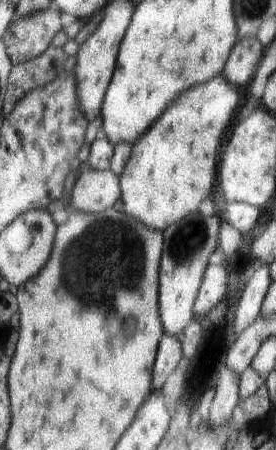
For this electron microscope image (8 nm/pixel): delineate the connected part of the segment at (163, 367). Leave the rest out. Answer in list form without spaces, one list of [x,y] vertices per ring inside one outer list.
[[[166,333],[161,347],[159,347],[158,363],[154,373],[155,391],[163,391],[169,377],[177,373],[181,361],[183,361],[182,340],[175,335]]]

